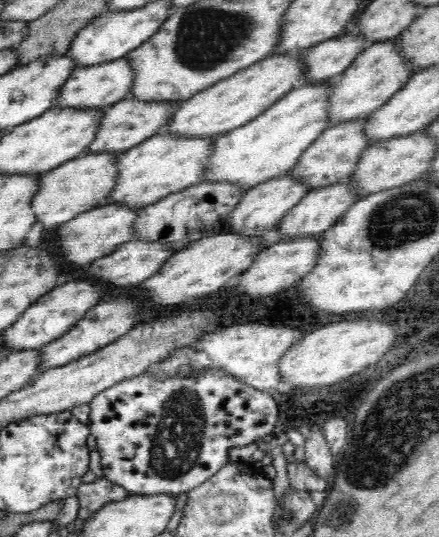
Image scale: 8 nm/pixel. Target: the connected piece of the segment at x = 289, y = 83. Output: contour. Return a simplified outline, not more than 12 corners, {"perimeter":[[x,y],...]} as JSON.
{"perimeter":[[270,55],[179,102],[161,132],[213,140],[298,85]]}

